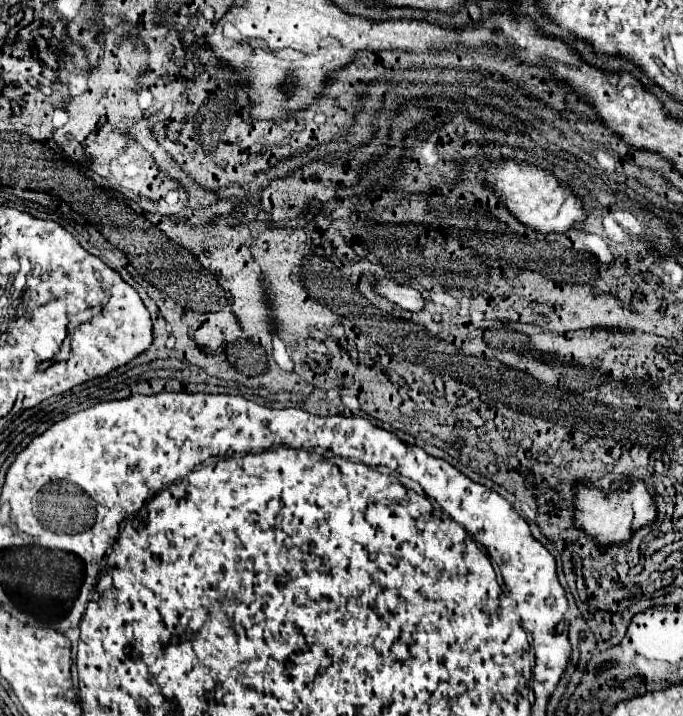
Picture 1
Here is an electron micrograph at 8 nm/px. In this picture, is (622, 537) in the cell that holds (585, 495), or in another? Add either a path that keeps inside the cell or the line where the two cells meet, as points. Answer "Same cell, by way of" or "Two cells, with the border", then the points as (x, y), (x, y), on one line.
Same cell, by way of (608, 515)

